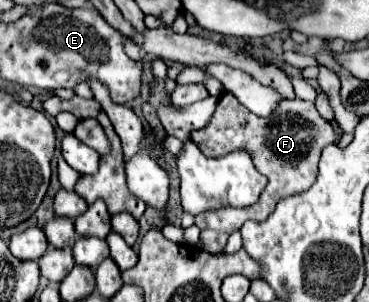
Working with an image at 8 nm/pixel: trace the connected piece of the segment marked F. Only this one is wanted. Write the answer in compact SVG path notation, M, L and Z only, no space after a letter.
M222 93L212 121L200 131L194 131L192 141L200 147L200 151L206 157L220 157L230 151L244 149L252 155L254 167L268 179L266 189L262 191L260 199L254 205L242 207L242 209L222 207L218 211L208 211L196 217L202 249L214 255L226 247L228 237L234 231L238 231L244 221L248 219L264 221L274 211L280 199L298 195L306 191L308 187L312 187L312 183L316 181L320 151L324 145L330 145L336 141L336 133L332 131L330 123L320 117L320 113L316 111L316 105L310 101L284 99L270 117L258 117L252 111L248 111L232 93Z

